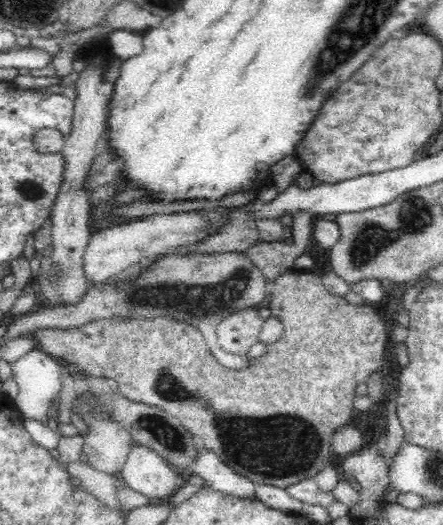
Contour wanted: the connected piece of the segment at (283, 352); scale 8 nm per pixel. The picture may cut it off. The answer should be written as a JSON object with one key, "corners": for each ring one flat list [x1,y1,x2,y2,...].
{"corners":[[285,269,277,279,268,281,266,279,266,304,271,315,285,323,285,331,275,343,267,345,265,354,255,358,247,367,240,370,232,370,222,366,219,360,209,351,205,338,201,335,200,327,182,321,175,316,114,316,111,318,98,318,97,321,86,322,85,326,69,327,43,327,31,331,28,337,33,338,38,349,52,355,60,362,67,363,73,369,84,372,91,377,107,377,117,382,120,394,135,403,144,403,158,407,176,417,183,427,186,427,198,440,199,446,206,447,209,451,217,454,219,459,235,470,235,473,250,479,255,485,273,485,273,487,286,488,293,483,299,483,303,479,314,479,315,475,325,467,332,450,332,435,337,429,349,425,353,417,353,401,355,397,355,387,357,383,363,383,373,372,381,370,384,364,383,354,385,353,385,343,387,343,387,333,384,323,373,309,368,305,354,305,345,300,344,297,331,295,323,285,322,279,302,270]]}

